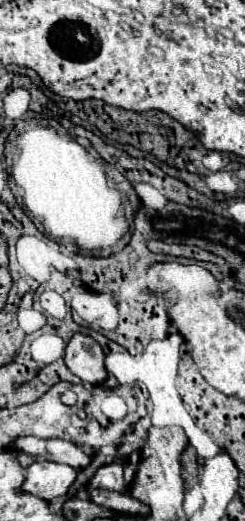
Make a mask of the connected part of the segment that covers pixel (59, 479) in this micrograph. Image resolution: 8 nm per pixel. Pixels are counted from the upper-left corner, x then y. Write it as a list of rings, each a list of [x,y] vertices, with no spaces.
[[[36,462],[28,466],[26,480],[22,490],[42,498],[52,500],[68,493],[68,488],[74,484],[78,472],[68,464],[56,462]]]

